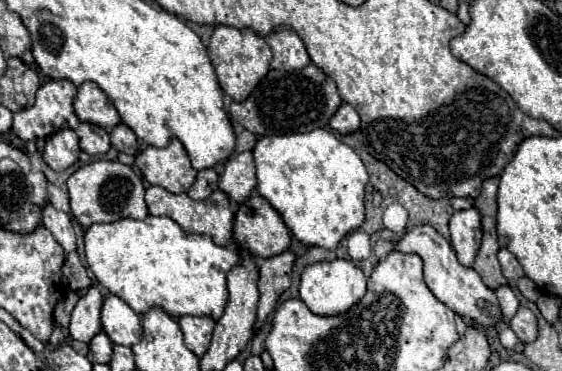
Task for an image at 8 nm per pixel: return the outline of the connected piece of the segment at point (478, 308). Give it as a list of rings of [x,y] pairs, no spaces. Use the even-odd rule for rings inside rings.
[[[430,225],[412,227],[406,233],[406,237],[396,243],[396,249],[402,253],[416,253],[422,257],[426,285],[434,293],[434,297],[440,299],[448,309],[452,309],[464,319],[472,319],[480,327],[496,327],[498,323],[502,323],[502,311],[494,291],[484,285],[482,277],[474,269],[458,263],[450,243],[442,235],[438,235],[438,231],[434,231]]]

